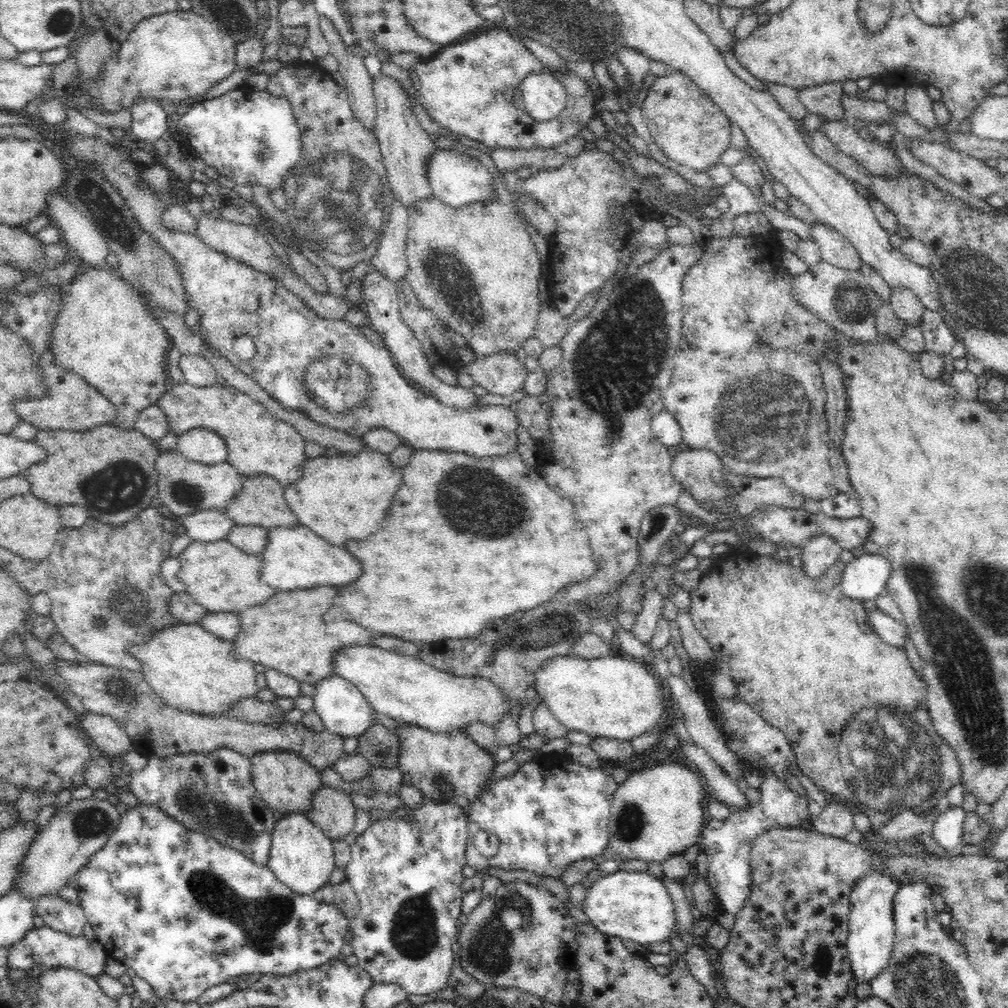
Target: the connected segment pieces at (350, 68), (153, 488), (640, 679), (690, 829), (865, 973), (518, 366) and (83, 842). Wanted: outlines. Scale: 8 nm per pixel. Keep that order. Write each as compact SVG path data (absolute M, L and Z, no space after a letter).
M319 15L319 27L330 45L329 54L338 59L339 71L344 78L348 101L354 116L374 131L374 122L377 118L376 98L372 92L372 78L364 60L349 52L349 47L330 19Z
M114 424L100 425L99 427L91 428L87 431L64 431L64 430L42 430L38 431L36 436L33 438L36 444L39 444L46 452L47 457L39 462L38 464L32 465L30 468L19 472L20 476L23 476L30 483L30 490L34 496L38 496L40 500L47 501L48 504L54 506L64 505L76 505L82 508L86 508L90 517L96 518L105 524L110 524L114 528L120 528L122 524L128 524L128 521L132 520L134 516L138 516L140 511L145 508L154 506L157 504L157 492L159 491L159 472L155 469L155 460L159 458L159 452L154 440L146 438L141 432L136 429L128 430L122 428L116 428Z
M552 658L535 672L535 689L560 724L591 737L631 741L656 726L664 710L660 680L630 658Z
M658 762L658 766L628 773L625 781L614 791L609 810L609 846L623 860L644 860L661 863L674 855L683 854L687 848L699 842L704 828L704 798L706 790L702 784L702 775L698 776L692 768L680 762Z
M872 871L851 890L847 949L853 977L858 983L871 982L888 964L895 941L894 896L901 885L884 871Z
M497 352L487 357L477 357L465 365L475 384L479 384L486 392L498 396L516 395L523 390L528 369L515 353Z
M86 798L86 800L72 800L66 806L55 812L51 820L44 825L39 835L27 848L24 855L22 875L19 876L16 892L38 900L40 896L56 894L62 886L67 886L68 880L78 874L86 866L90 857L98 852L116 830L120 820L120 813L114 804L108 800Z

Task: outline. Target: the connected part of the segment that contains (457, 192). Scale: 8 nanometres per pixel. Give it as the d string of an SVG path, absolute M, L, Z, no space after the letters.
M436 149L434 154L431 154L431 158L427 160L427 169L428 183L430 183L430 187L432 188L433 197L440 199L448 206L460 208L470 203L484 203L488 201L502 202L501 200L496 200L494 194L492 194L492 200L488 200L488 184L490 184L488 170L474 157L470 157L454 149Z

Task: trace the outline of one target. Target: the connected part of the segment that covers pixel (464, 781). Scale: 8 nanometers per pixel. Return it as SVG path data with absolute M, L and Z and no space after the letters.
M404 723L394 729L399 736L400 750L395 766L402 775L403 784L409 784L419 788L426 800L436 803L459 804L464 810L469 810L470 805L476 802L480 793L480 784L492 770L492 764L497 764L492 760L492 756L486 754L486 749L478 748L478 745L462 730L452 730L445 733L432 732L418 725Z

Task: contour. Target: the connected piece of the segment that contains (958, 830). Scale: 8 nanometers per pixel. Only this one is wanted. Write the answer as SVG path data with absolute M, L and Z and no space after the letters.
M950 806L946 808L936 816L931 836L946 850L960 850L963 843L965 816L966 811L962 807Z

